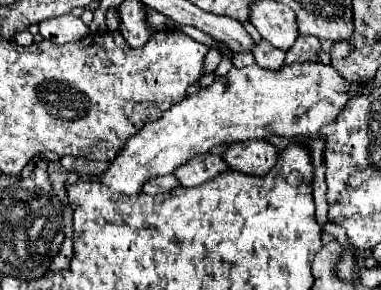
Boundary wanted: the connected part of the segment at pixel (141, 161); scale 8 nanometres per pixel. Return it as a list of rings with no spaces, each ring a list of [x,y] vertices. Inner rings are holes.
[[[321,62],[291,64],[279,72],[263,70],[257,64],[241,70],[231,68],[225,76],[217,76],[208,88],[199,88],[193,96],[185,96],[161,112],[161,118],[147,122],[127,140],[111,166],[97,178],[117,196],[135,196],[147,180],[173,174],[173,170],[187,164],[193,156],[205,154],[217,144],[267,138],[271,134],[319,138],[321,126],[333,122],[347,100],[359,90],[359,84],[343,80],[333,66]]]

